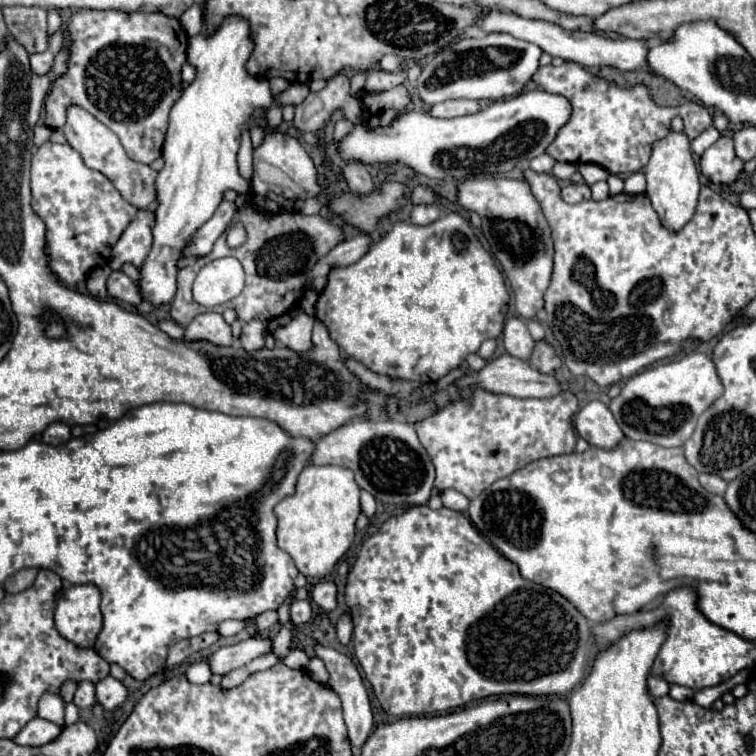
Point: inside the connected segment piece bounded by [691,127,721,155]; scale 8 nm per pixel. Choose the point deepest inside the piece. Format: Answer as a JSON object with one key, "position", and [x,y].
{"position":[709,136]}

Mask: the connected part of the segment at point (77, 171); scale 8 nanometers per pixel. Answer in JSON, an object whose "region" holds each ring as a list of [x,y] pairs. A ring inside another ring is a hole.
{"region":[[[43,143],[31,159],[31,207],[47,227],[45,251],[49,267],[65,285],[85,281],[91,269],[105,265],[111,255],[111,245],[129,227],[137,209],[131,207],[111,181],[85,167],[81,155],[71,145]]]}

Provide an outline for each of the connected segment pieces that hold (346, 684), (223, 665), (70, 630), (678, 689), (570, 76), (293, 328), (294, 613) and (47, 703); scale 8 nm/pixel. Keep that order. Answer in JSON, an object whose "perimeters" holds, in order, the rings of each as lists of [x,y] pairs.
{"perimeters":[[[[315,645],[315,657],[319,657],[327,671],[329,671],[329,685],[331,689],[341,697],[341,703],[343,703],[343,715],[345,715],[345,725],[347,725],[347,731],[349,731],[349,741],[353,747],[361,747],[371,729],[373,729],[373,713],[371,713],[371,703],[369,703],[369,697],[367,697],[367,691],[363,687],[363,681],[361,681],[361,675],[359,671],[355,669],[351,657],[331,649],[331,647],[323,647],[323,645]]],[[[251,637],[251,639],[245,639],[245,641],[241,641],[241,643],[235,643],[235,645],[217,649],[217,651],[209,657],[209,665],[211,665],[213,673],[227,675],[229,671],[239,669],[239,667],[247,665],[249,661],[253,661],[253,659],[257,659],[257,657],[261,657],[261,655],[267,655],[267,653],[271,653],[271,651],[273,651],[271,639]]],[[[71,585],[63,589],[55,609],[59,633],[81,647],[93,647],[95,637],[103,629],[99,603],[101,593],[95,585]]],[[[671,685],[671,691],[669,695],[677,701],[691,701],[693,699],[693,689],[689,687],[683,687],[683,685]]],[[[565,61],[561,67],[539,67],[533,81],[549,93],[561,93],[569,97],[573,105],[569,123],[561,127],[547,153],[555,161],[573,165],[595,163],[613,175],[641,171],[649,163],[653,143],[669,135],[669,123],[677,115],[677,109],[655,105],[645,85],[619,89],[617,85],[591,75],[571,61]]],[[[297,307],[297,317],[285,325],[285,327],[277,327],[273,331],[275,341],[281,341],[285,347],[303,353],[307,349],[311,349],[311,329],[313,329],[315,319],[311,315],[307,315],[303,311],[303,307]]],[[[293,601],[293,605],[291,605],[291,621],[295,625],[301,625],[301,623],[309,621],[309,617],[311,617],[309,601]]],[[[45,693],[45,697],[41,697],[41,701],[39,701],[39,711],[37,713],[39,713],[41,719],[47,719],[55,725],[63,725],[63,715],[65,715],[63,707],[65,707],[65,703],[61,701],[59,695]]]]}

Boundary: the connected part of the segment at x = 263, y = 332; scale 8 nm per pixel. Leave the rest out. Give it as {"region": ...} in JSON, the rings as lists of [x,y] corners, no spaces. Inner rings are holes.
{"region":[[[249,321],[243,323],[243,333],[241,333],[241,345],[245,351],[257,351],[265,347],[265,337],[267,337],[267,325],[263,321]]]}

